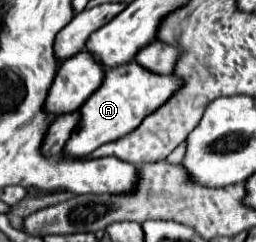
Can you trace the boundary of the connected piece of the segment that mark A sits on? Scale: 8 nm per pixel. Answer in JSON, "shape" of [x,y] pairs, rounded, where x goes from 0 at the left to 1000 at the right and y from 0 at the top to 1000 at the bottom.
{"shape":[[[504,256],[457,281],[426,281],[395,364],[324,430],[309,529],[277,554],[277,579],[254,595],[246,628],[270,645],[340,645],[379,620],[395,595],[465,579],[496,545],[543,529],[566,479],[621,455],[699,364],[715,355],[715,322],[691,306],[605,306],[559,281],[535,256]]]}

